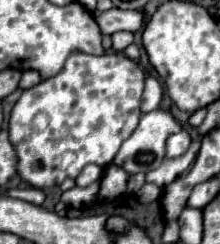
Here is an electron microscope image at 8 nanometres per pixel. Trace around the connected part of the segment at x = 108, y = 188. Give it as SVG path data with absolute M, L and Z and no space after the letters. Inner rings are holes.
M110 164L100 180L100 198L110 202L122 196L126 192L126 182L128 182L128 174L122 172L122 168L118 168L116 164Z

